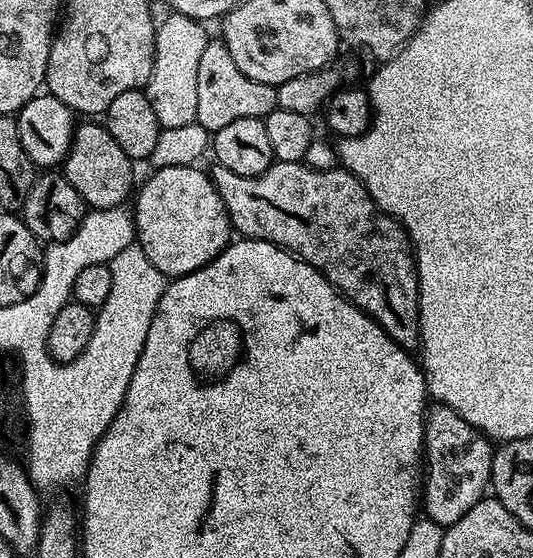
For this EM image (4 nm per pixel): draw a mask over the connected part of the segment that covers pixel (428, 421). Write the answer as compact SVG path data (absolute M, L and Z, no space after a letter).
M440 404L428 407L425 415L425 449L423 451L423 514L442 528L455 524L462 516L467 516L475 504L486 497L491 486L493 476L493 451L494 443L486 438L459 412Z

